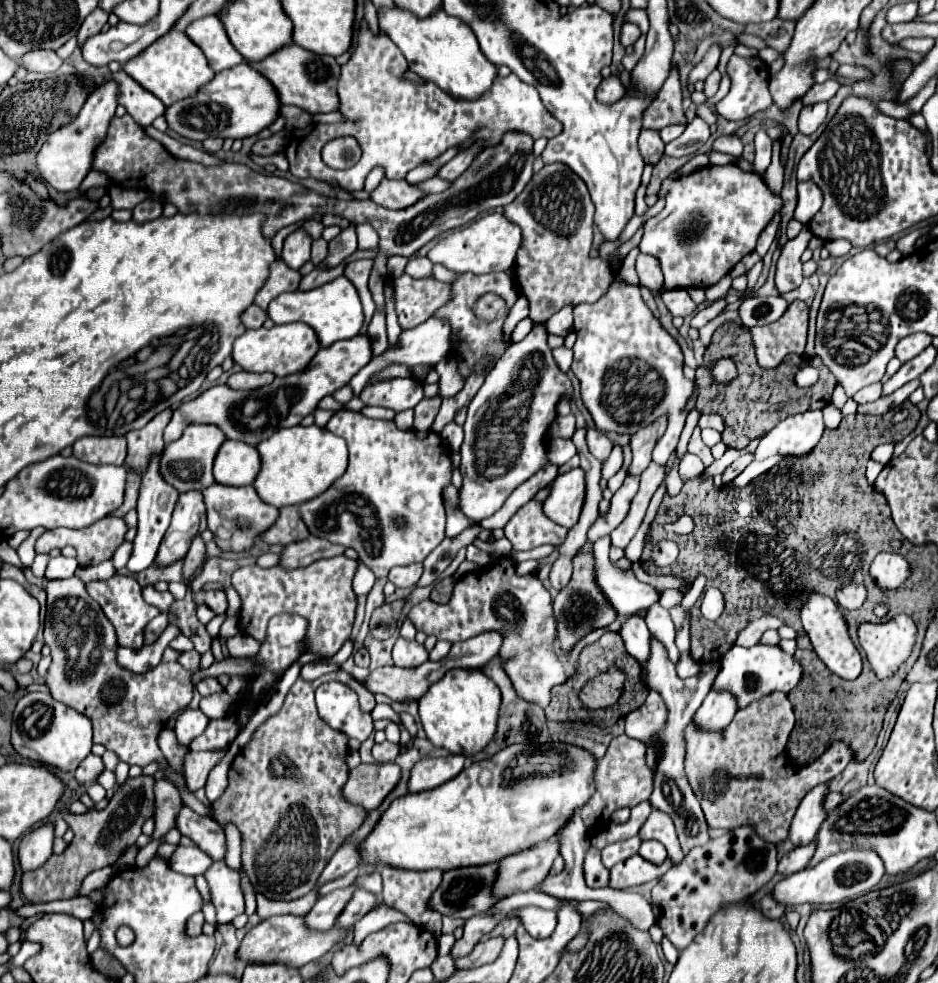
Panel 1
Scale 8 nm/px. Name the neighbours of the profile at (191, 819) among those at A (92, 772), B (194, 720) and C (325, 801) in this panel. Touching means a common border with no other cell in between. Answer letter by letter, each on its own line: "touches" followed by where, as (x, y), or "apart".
A: apart
B: apart
C: touches (216, 821)

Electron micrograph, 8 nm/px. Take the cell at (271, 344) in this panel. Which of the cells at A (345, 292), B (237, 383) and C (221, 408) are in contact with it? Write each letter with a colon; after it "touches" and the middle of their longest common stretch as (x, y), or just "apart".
A: touches (307, 324)
B: touches (259, 372)
C: touches (300, 370)

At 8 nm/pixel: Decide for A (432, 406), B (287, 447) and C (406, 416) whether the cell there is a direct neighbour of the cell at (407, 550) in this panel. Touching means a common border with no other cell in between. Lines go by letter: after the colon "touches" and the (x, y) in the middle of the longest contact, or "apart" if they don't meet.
A: touches (421, 430)
B: touches (345, 469)
C: touches (400, 428)

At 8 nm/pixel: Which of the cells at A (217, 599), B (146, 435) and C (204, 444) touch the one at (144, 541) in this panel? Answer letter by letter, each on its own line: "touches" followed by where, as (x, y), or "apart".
A: apart
B: touches (148, 460)
C: touches (164, 478)

